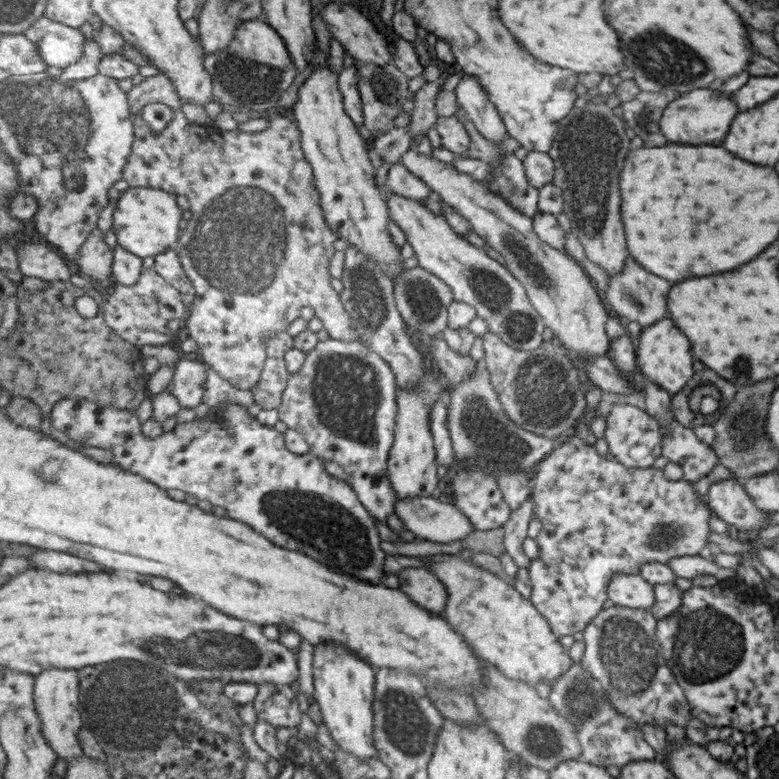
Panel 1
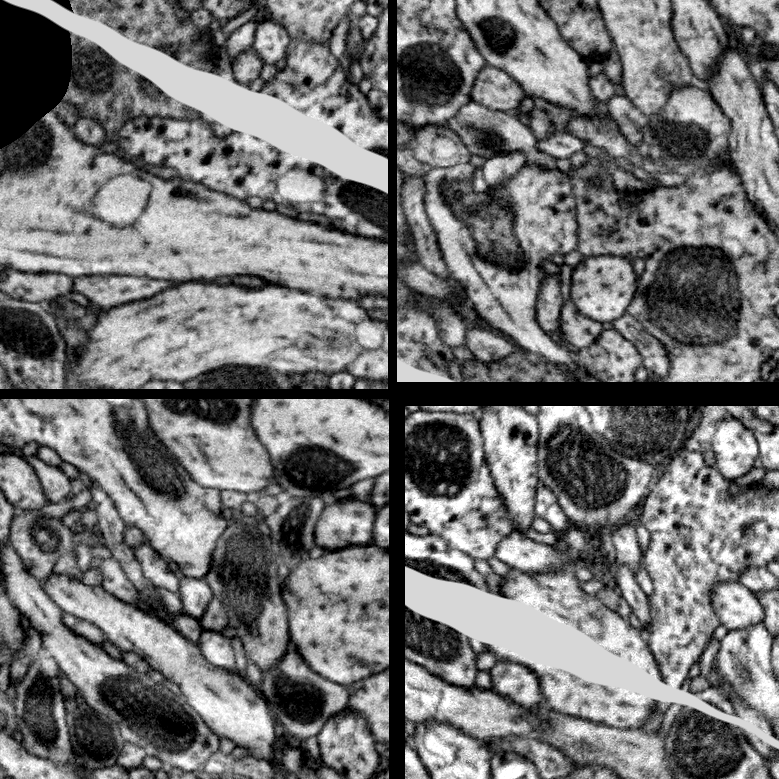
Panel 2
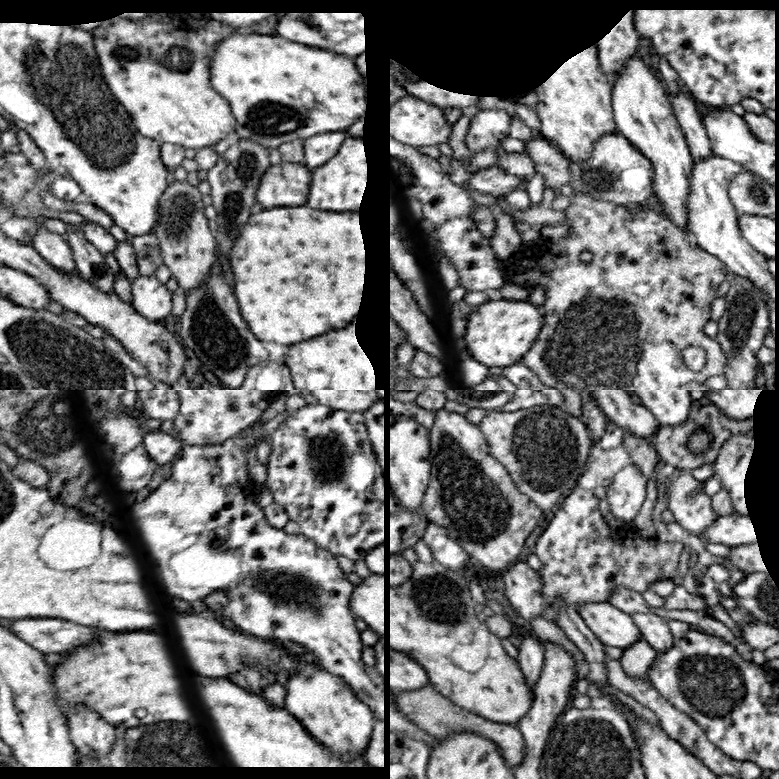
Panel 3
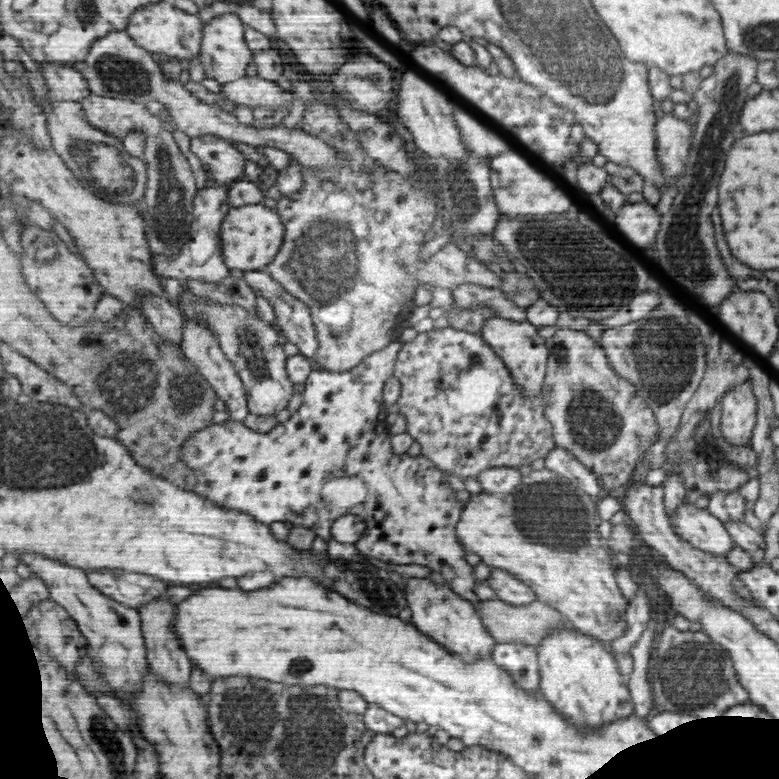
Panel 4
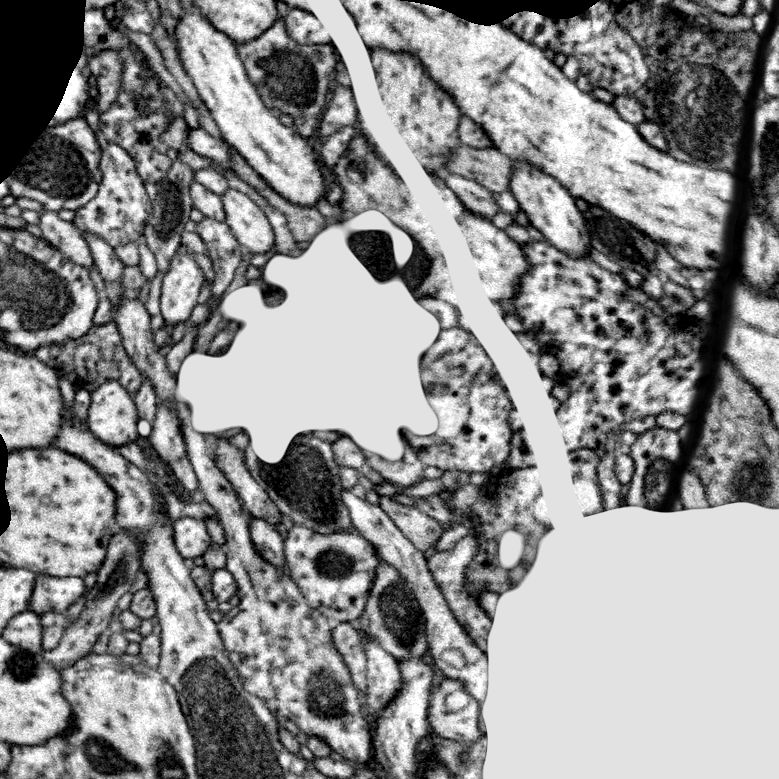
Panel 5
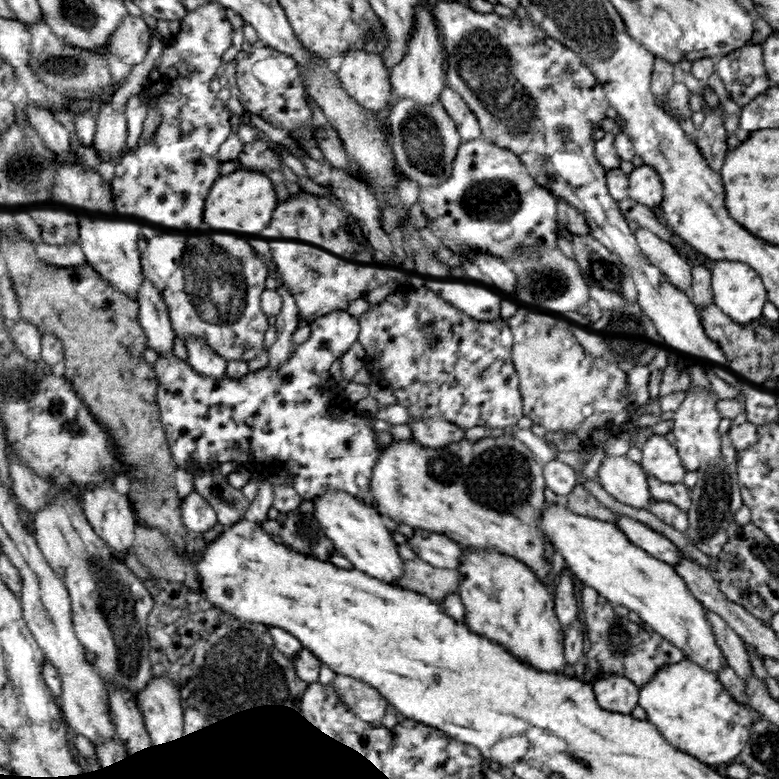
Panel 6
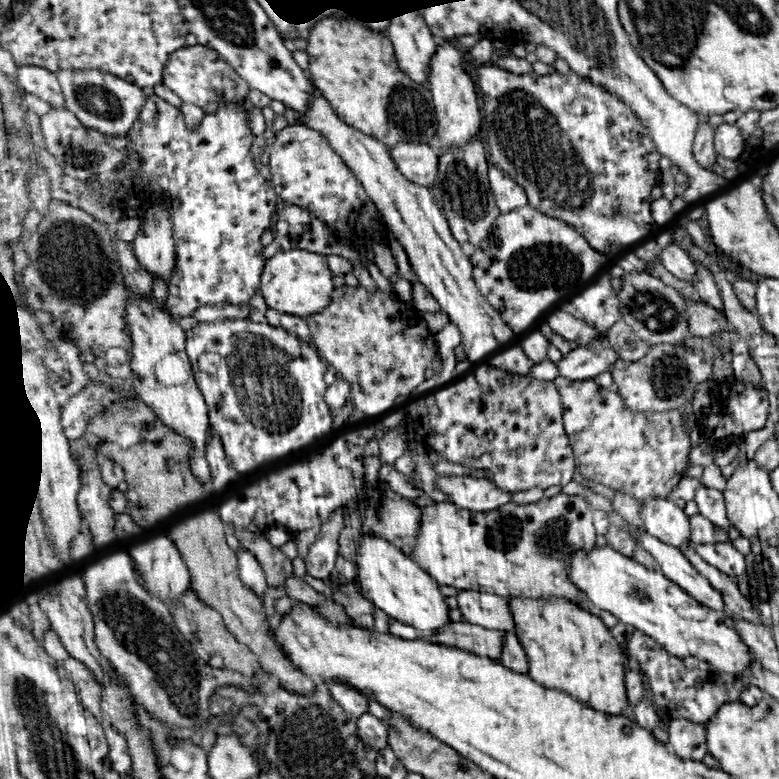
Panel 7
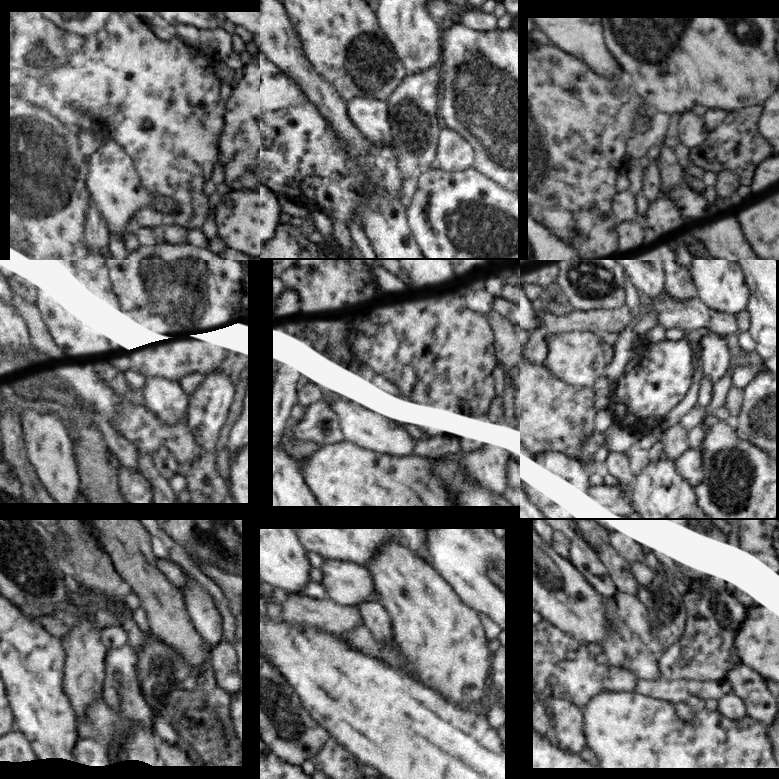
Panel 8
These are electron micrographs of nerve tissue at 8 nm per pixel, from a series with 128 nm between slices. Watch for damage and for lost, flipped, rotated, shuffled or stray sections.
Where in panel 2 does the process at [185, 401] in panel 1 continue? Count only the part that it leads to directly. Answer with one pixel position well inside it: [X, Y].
[272, 41]

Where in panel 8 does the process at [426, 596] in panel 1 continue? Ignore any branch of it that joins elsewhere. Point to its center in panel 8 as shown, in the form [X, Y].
[347, 584]

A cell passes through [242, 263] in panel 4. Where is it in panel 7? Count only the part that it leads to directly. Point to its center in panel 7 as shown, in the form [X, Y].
[300, 282]

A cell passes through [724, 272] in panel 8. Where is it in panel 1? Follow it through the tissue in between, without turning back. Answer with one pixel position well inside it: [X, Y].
[664, 354]

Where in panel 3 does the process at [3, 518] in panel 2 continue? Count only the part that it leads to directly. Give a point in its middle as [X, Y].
[686, 111]

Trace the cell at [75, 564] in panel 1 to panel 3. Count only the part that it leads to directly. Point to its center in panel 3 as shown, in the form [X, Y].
[49, 634]

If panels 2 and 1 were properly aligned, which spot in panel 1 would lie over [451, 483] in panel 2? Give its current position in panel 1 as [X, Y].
[358, 422]

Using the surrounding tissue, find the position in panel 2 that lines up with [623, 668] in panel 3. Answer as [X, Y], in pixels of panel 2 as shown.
[733, 646]

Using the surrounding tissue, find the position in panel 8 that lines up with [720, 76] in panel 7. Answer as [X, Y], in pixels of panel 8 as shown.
[688, 72]

